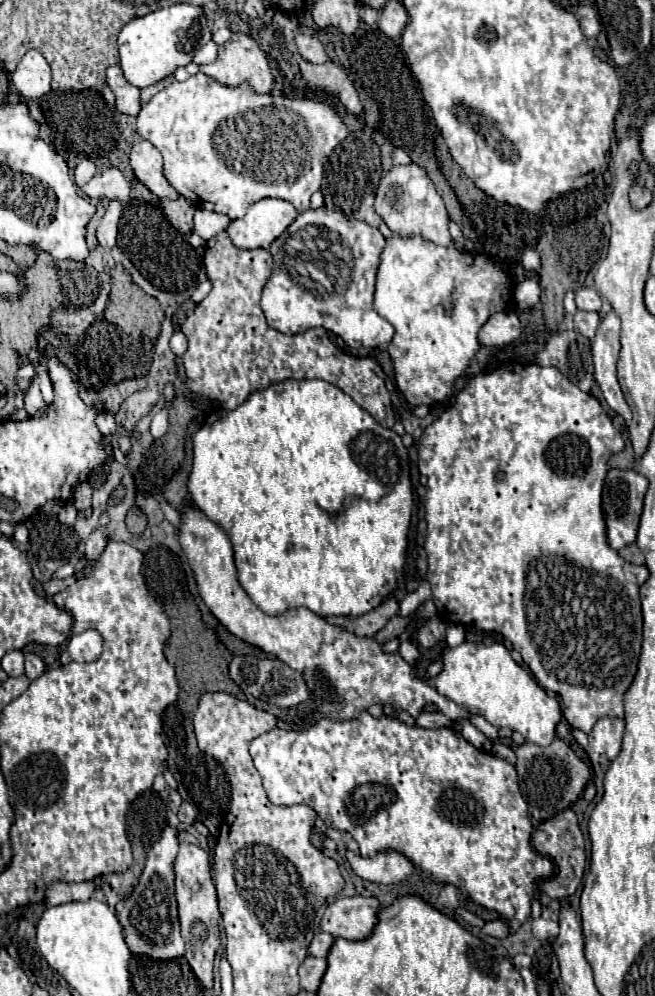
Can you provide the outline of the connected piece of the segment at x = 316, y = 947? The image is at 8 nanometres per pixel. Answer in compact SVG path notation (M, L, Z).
M317 933L315 937L313 937L313 941L311 941L311 945L309 945L309 955L313 955L313 957L325 957L327 953L329 953L329 947L333 945L333 935L329 935L329 933Z

